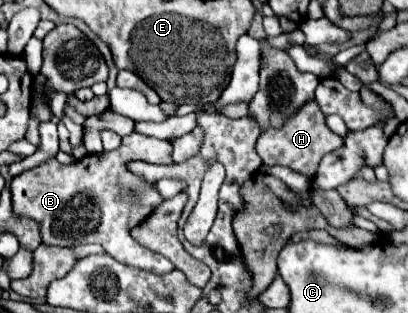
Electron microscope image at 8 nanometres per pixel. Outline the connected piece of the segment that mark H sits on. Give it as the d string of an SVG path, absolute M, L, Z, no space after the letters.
M313 100L305 102L305 106L301 106L301 110L297 110L297 114L293 114L293 118L281 126L281 130L265 130L265 134L261 134L257 140L257 152L263 164L281 164L313 178L321 158L337 150L341 144L343 138L327 128L325 114L321 114L317 102Z

